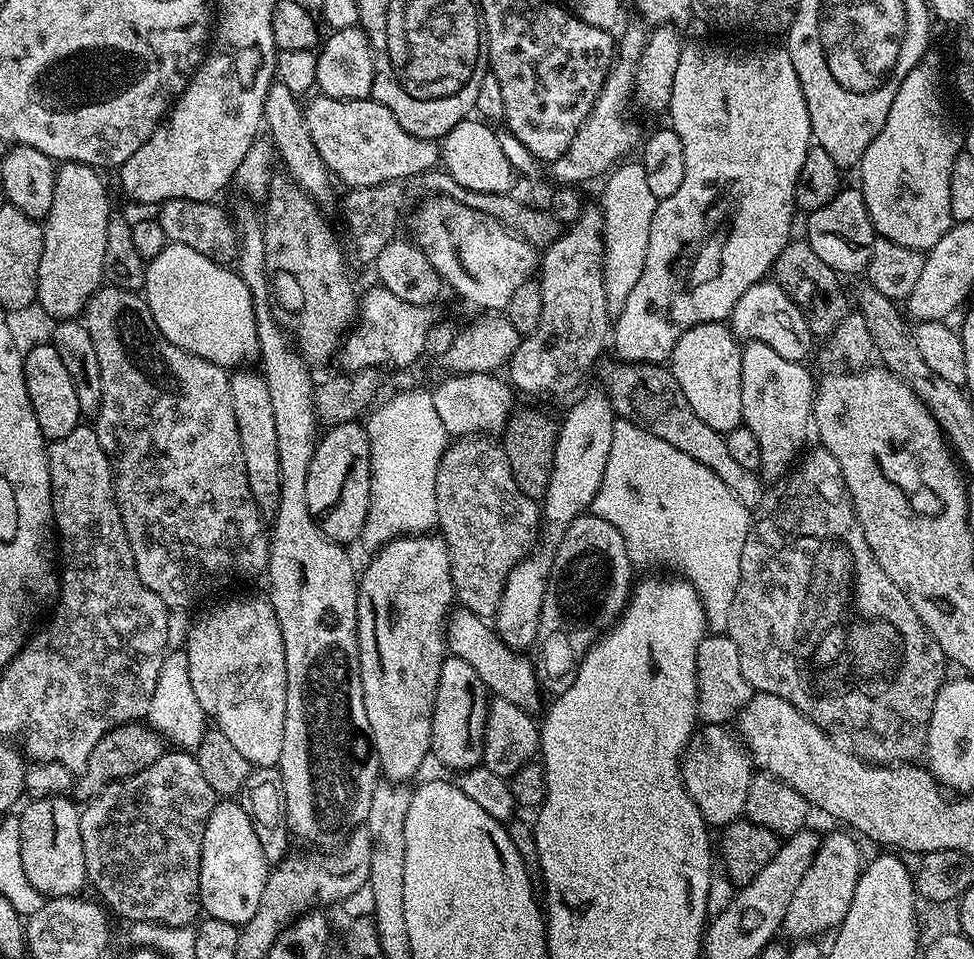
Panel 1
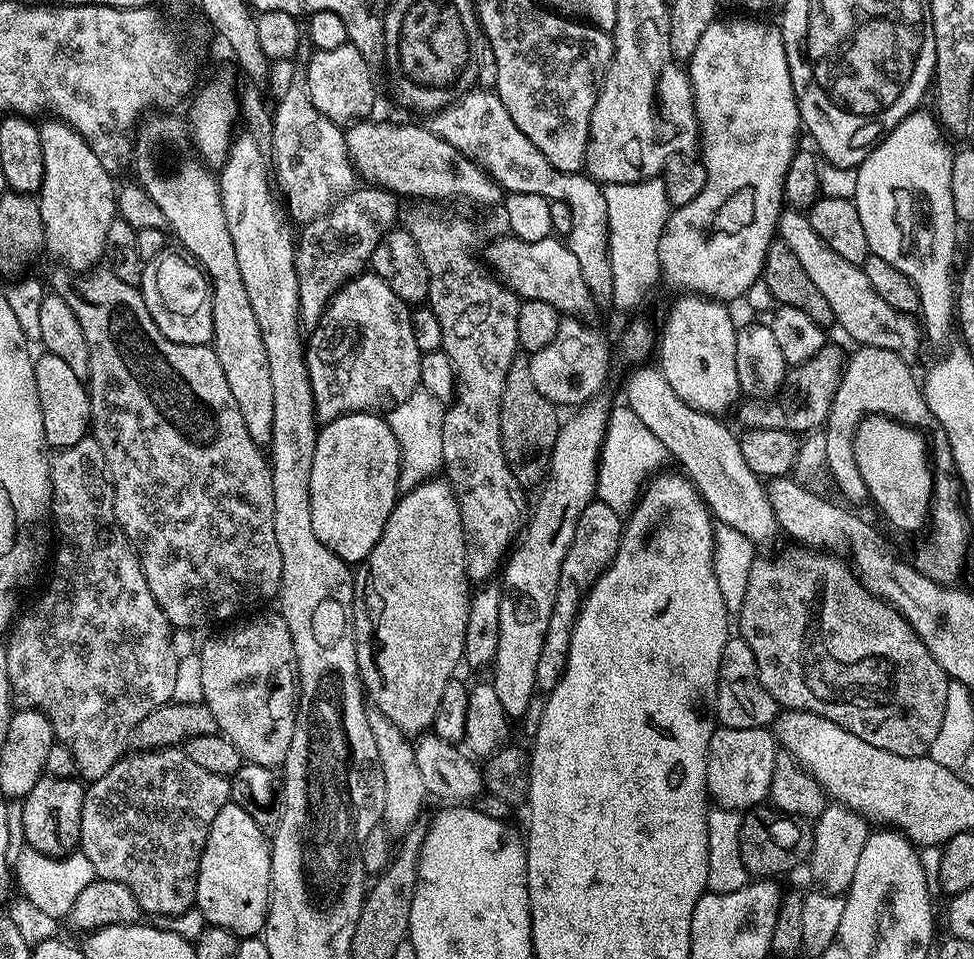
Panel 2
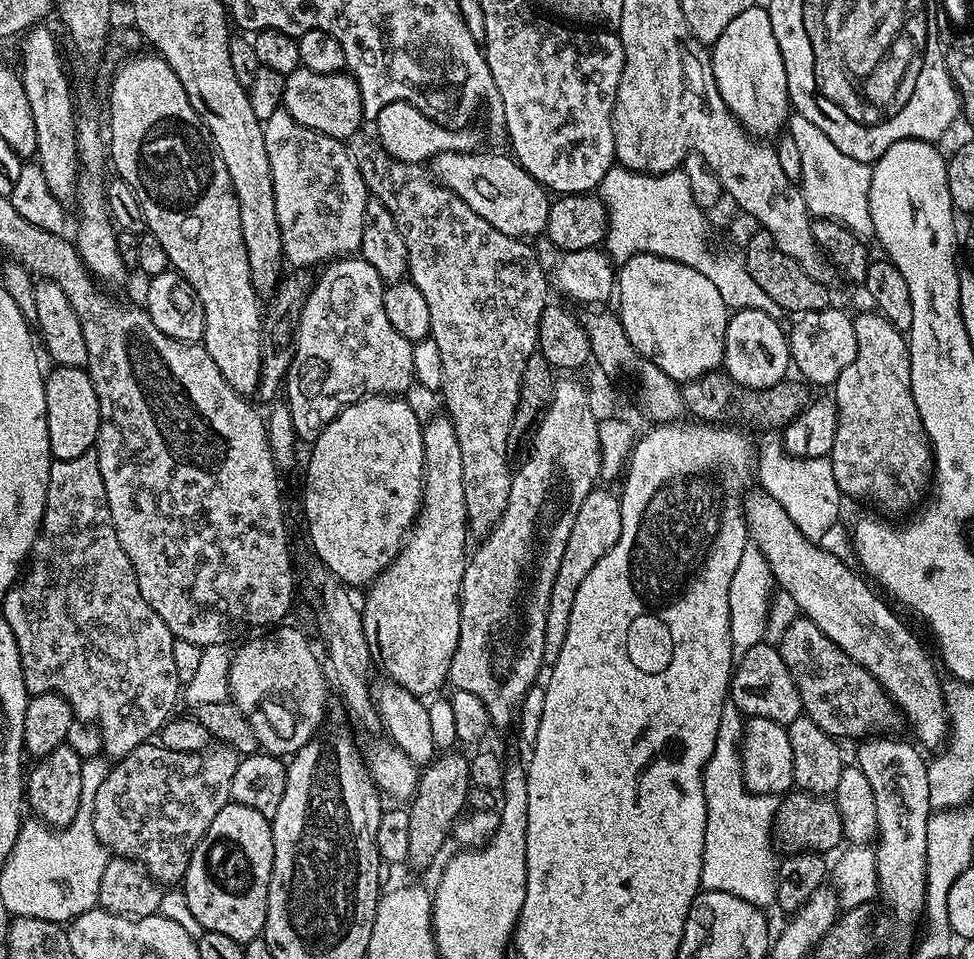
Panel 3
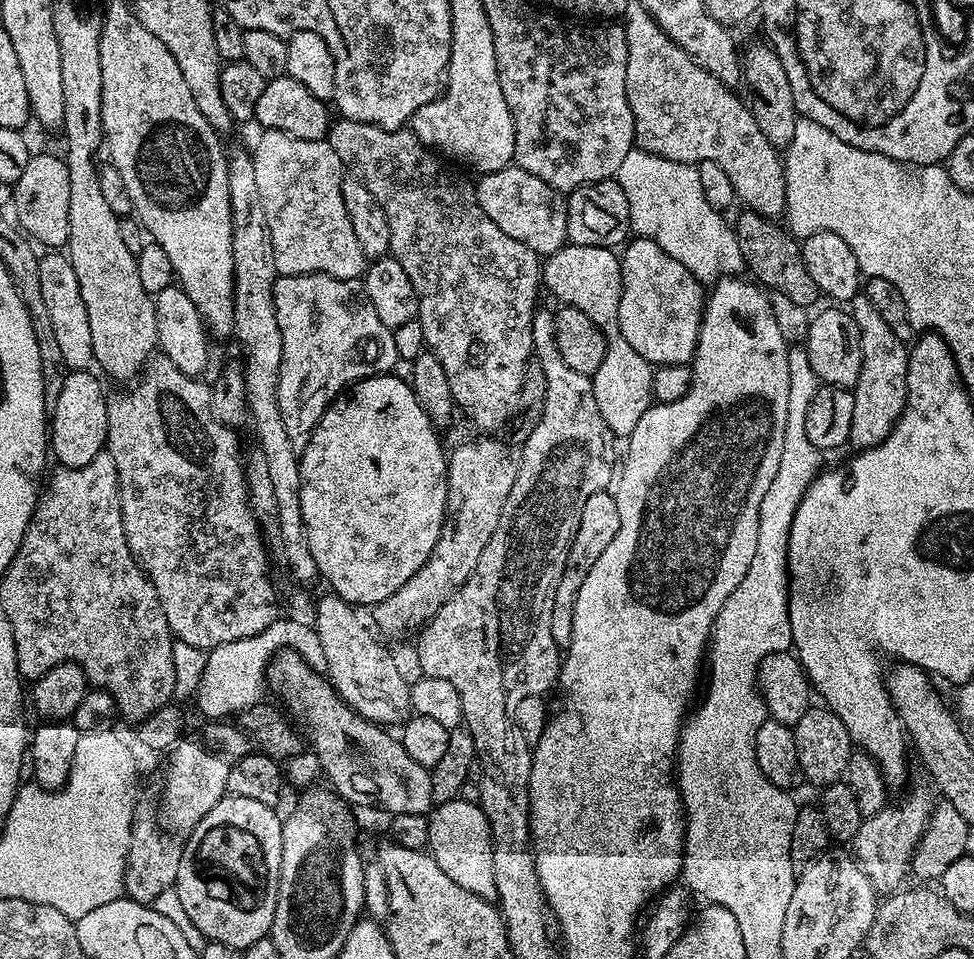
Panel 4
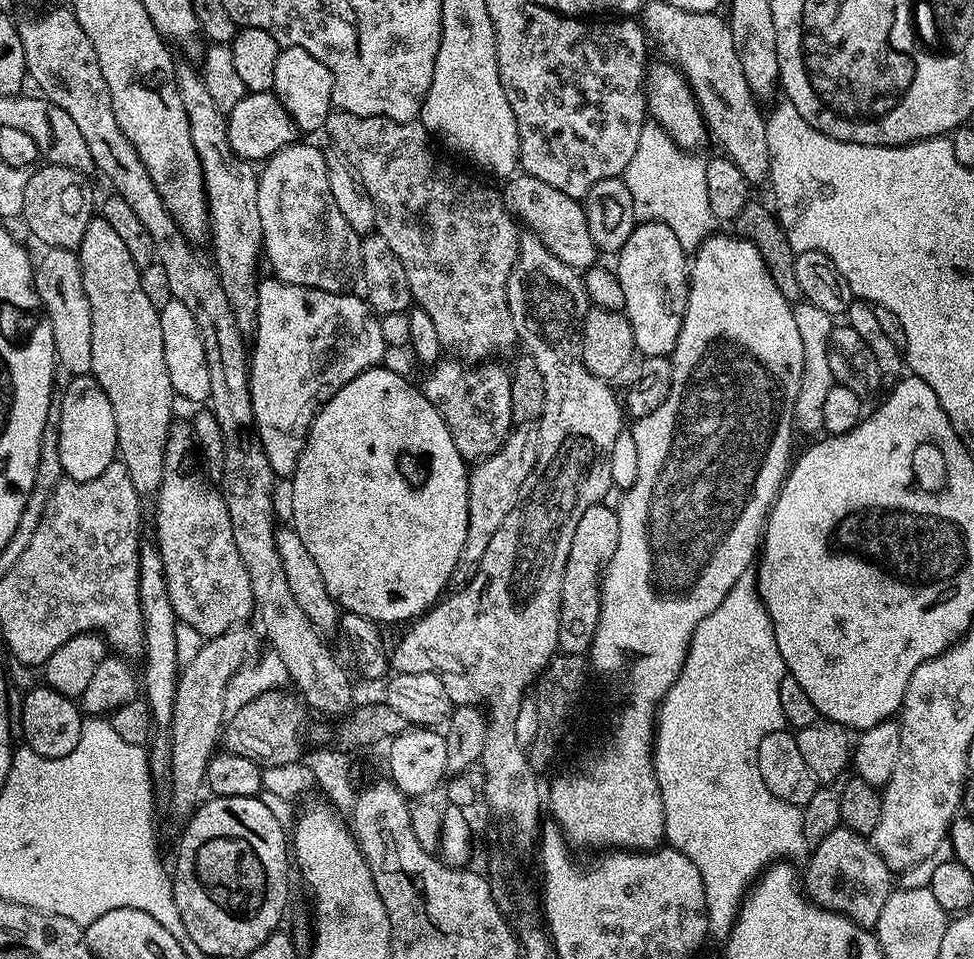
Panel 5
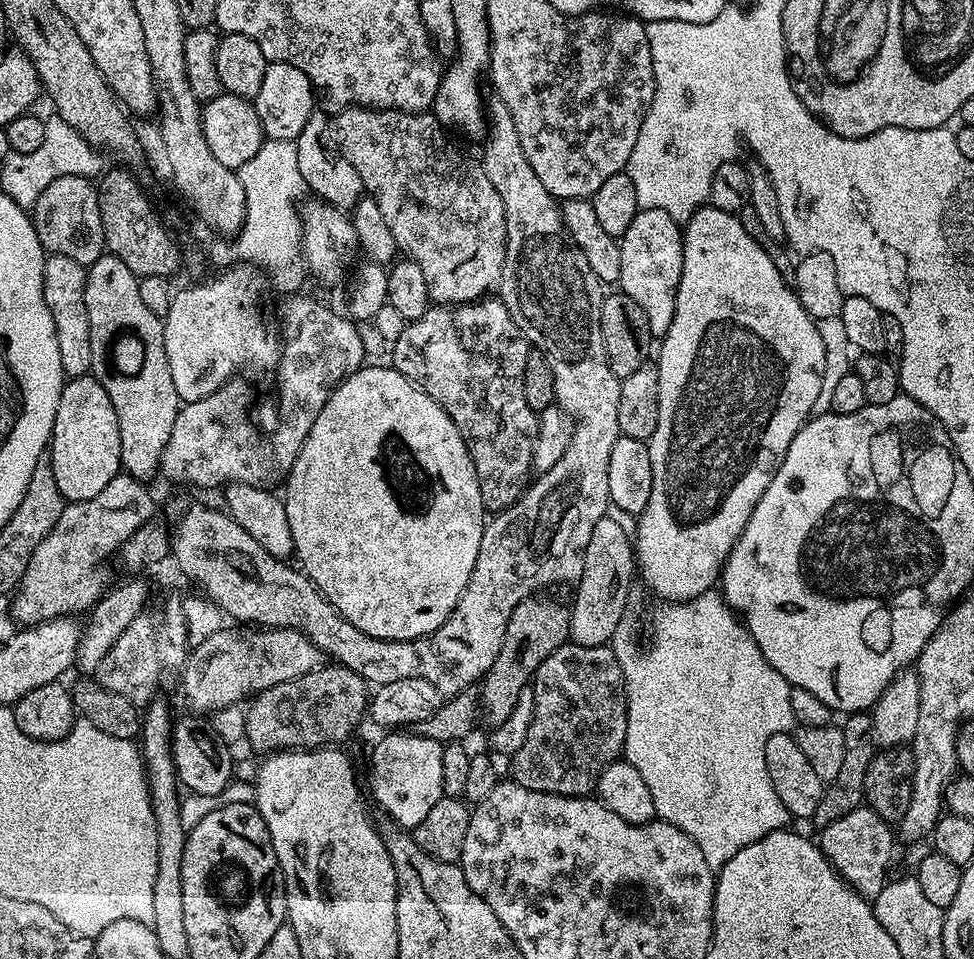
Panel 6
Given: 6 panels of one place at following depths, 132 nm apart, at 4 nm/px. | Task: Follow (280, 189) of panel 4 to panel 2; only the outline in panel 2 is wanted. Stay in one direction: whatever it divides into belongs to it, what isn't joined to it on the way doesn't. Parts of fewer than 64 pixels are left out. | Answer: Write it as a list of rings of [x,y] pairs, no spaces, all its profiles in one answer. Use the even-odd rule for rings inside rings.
[[[302,40],[292,59],[293,79],[286,93],[278,98],[272,121],[274,170],[275,173],[277,170],[280,184],[286,194],[284,200],[287,213],[294,222],[298,221],[298,224],[324,216],[333,205],[355,189],[355,180],[358,180],[352,161],[348,158],[345,131],[332,119],[327,119],[321,114],[314,102],[310,101],[308,66],[312,54],[311,44]]]

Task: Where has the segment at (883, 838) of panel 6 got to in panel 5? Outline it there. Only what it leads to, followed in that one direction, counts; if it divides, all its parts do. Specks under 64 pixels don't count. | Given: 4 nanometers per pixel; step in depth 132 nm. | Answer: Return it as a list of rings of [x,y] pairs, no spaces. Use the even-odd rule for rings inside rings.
[[[839,826],[827,834],[826,838],[822,838],[820,844],[815,845],[811,852],[807,857],[808,869],[802,872],[802,887],[808,899],[819,908],[829,908],[832,912],[841,912],[843,916],[849,916],[862,928],[871,929],[875,926],[887,896],[894,889],[894,876],[871,843],[861,833],[851,832],[848,828]]]

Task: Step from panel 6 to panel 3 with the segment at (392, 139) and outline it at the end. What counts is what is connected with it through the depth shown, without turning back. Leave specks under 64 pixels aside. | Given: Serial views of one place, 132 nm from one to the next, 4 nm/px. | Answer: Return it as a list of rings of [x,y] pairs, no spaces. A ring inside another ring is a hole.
[[[357,134],[346,141],[348,152],[352,155],[362,178],[365,180],[369,193],[377,196],[390,210],[390,214],[398,222],[398,230],[404,236],[406,242],[406,254],[408,255],[408,276],[418,290],[422,290],[422,298],[426,298],[426,306],[430,306],[430,326],[432,327],[431,340],[438,346],[440,355],[440,386],[442,393],[442,404],[446,409],[446,415],[454,422],[454,434],[458,434],[458,446],[462,449],[462,474],[464,475],[464,493],[466,494],[466,506],[468,507],[468,526],[473,533],[477,532],[477,537],[487,537],[492,527],[498,523],[501,514],[506,510],[506,502],[510,498],[510,486],[512,485],[513,469],[508,469],[508,436],[513,435],[512,423],[516,407],[520,401],[520,379],[522,370],[526,370],[526,358],[530,358],[532,352],[537,351],[538,326],[542,318],[542,310],[548,296],[549,277],[544,277],[544,268],[540,265],[540,260],[536,257],[536,252],[531,248],[531,243],[515,236],[502,234],[502,230],[494,230],[486,218],[474,214],[458,194],[454,194],[446,186],[433,180],[429,169],[424,164],[411,164],[410,162],[398,162],[384,148],[380,147],[375,139],[367,140],[364,134]]]

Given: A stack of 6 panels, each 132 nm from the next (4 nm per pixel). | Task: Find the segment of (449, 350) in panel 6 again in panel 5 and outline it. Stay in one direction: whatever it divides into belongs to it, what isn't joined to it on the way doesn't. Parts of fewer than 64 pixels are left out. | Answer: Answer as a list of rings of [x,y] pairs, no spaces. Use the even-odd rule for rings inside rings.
[[[444,358],[431,370],[425,371],[428,373],[422,383],[424,396],[444,419],[454,438],[454,446],[458,446],[468,462],[479,462],[493,456],[514,431],[510,410],[512,373],[507,367],[492,363],[496,362],[469,366],[456,358]]]

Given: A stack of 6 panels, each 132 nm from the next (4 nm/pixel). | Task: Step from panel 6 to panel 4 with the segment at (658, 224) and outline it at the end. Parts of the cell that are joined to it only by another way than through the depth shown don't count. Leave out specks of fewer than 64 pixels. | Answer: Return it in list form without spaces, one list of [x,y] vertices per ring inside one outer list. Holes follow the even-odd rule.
[[[629,239],[624,250],[619,257],[624,287],[618,306],[622,334],[653,366],[688,364],[700,337],[705,289],[682,262],[670,258],[653,240]]]

